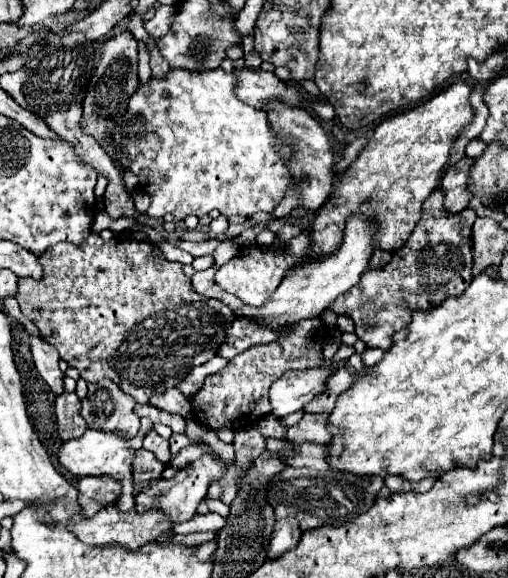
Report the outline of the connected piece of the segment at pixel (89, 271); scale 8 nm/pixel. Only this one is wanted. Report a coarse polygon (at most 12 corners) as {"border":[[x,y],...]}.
{"border":[[130,235],[56,243],[22,315],[140,405],[234,321]]}

